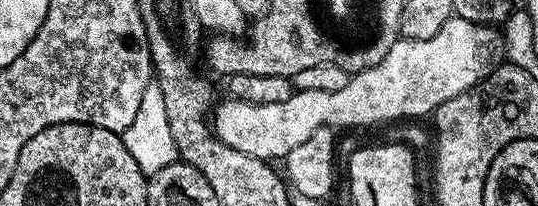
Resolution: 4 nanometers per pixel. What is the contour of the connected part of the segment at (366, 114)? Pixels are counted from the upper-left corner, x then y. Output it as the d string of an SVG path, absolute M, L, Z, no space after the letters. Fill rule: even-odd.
M455 16L448 20L448 24L444 24L444 28L440 28L440 32L436 32L436 36L432 36L432 40L399 37L391 41L380 64L359 69L350 77L348 84L340 88L340 92L295 90L288 100L280 104L252 104L235 97L231 97L230 102L219 101L212 110L212 129L221 142L228 144L228 148L236 148L236 152L263 160L282 160L292 152L292 148L300 148L300 144L304 144L304 140L308 140L308 136L317 130L338 126L374 126L377 122L394 124L399 121L397 118L422 120L420 118L425 114L426 117L433 115L438 106L444 104L444 100L452 100L452 96L460 96L460 92L483 82L503 58L504 38L495 27L481 26Z

